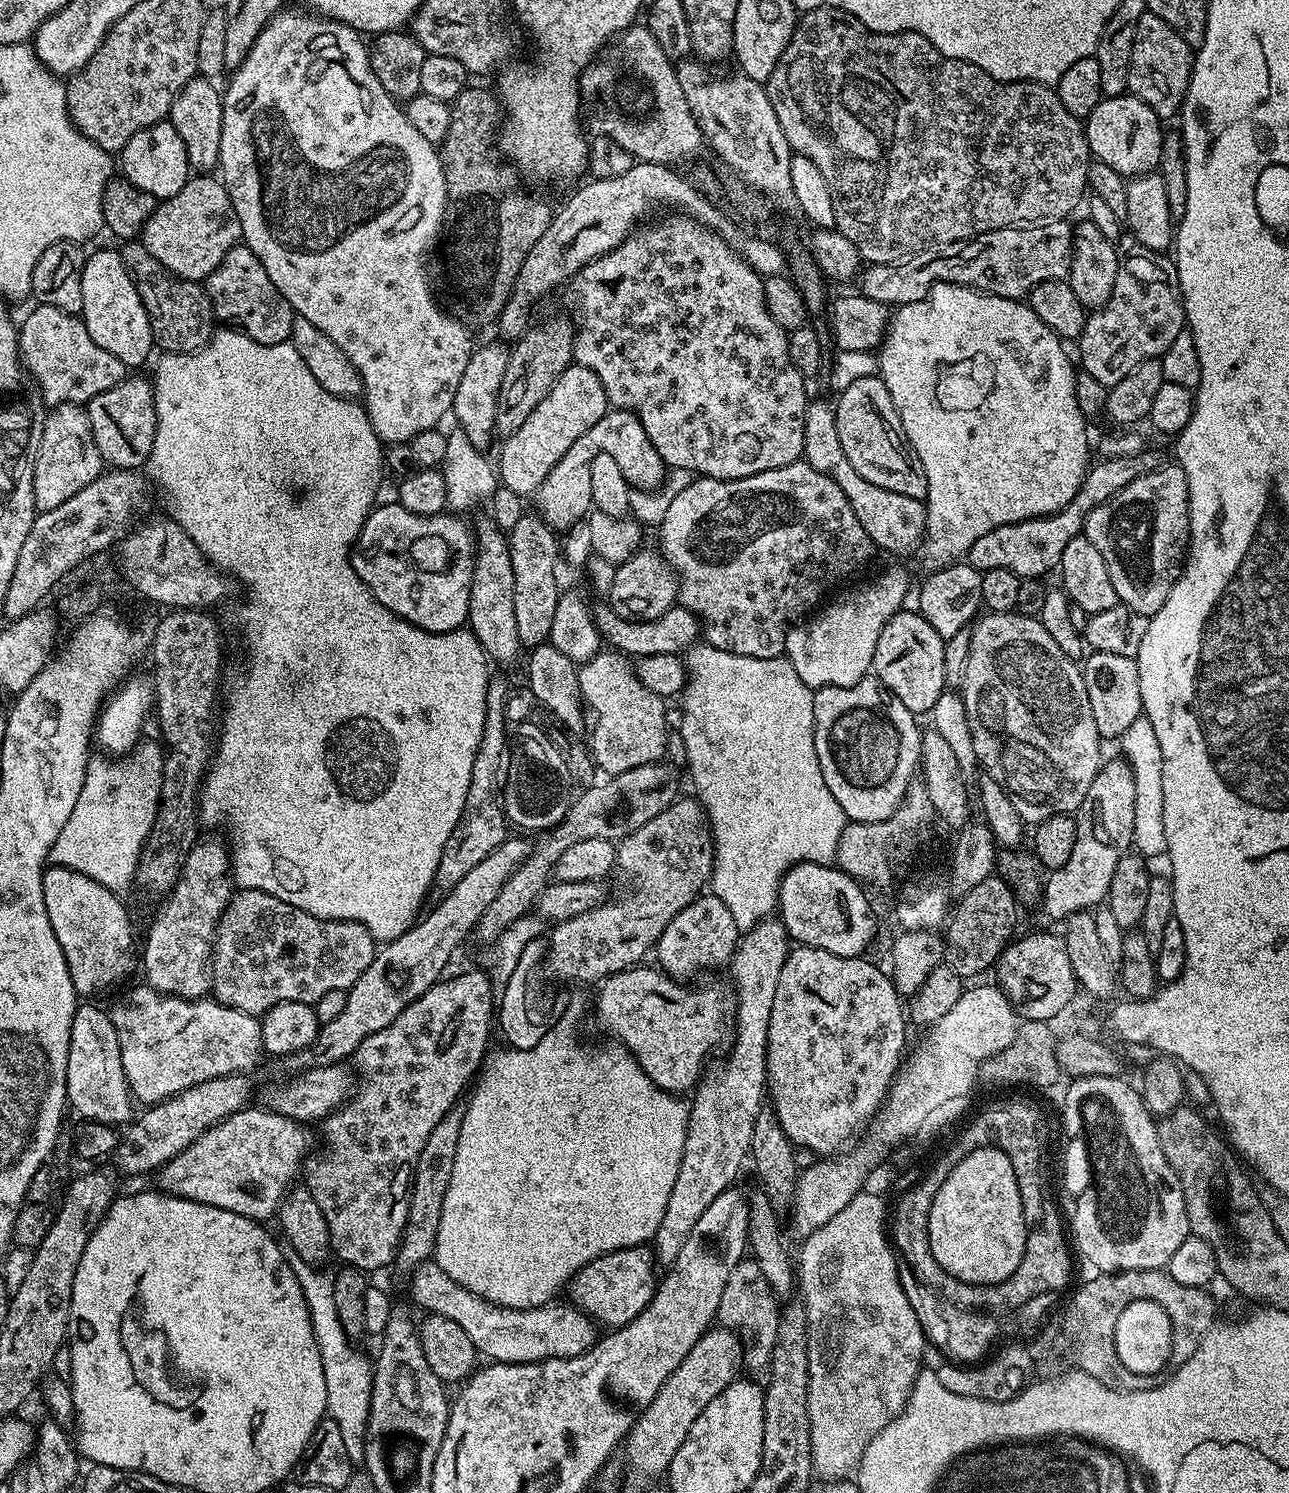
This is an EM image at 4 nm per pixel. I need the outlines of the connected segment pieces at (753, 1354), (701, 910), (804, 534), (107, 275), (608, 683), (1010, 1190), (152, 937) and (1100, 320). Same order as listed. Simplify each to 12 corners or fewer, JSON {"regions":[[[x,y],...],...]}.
{"regions":[[[755,1258],[734,1266],[719,1327],[752,1336],[747,1367],[767,1369],[778,1297]],[[697,896],[662,930],[655,963],[674,980],[720,968],[742,931],[718,897]],[[797,462],[693,479],[658,525],[718,650],[784,656],[874,553]],[[115,247],[87,253],[79,315],[136,370],[152,323]],[[633,661],[579,665],[595,767],[617,776],[663,761],[666,700]],[[967,1154],[930,1206],[930,1248],[962,1282],[998,1284],[1026,1225],[1010,1158]],[[197,839],[148,928],[143,979],[209,995],[229,845]],[[1171,255],[1121,259],[1079,367],[1113,388],[1185,331]]]}

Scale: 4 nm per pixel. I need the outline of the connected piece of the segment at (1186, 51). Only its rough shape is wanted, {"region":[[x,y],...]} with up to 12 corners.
{"region":[[1145,10],[1128,92],[1161,121],[1179,113],[1194,49]]}

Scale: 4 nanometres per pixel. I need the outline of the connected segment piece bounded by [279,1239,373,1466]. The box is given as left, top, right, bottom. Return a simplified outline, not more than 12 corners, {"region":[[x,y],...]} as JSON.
{"region":[[285,1239],[326,1374],[327,1415],[364,1463],[373,1365],[352,1349],[331,1279]]}

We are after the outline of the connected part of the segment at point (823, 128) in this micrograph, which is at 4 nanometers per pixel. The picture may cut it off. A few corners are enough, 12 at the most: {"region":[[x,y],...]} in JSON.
{"region":[[815,8],[766,91],[861,261],[1071,217],[1055,87]]}

